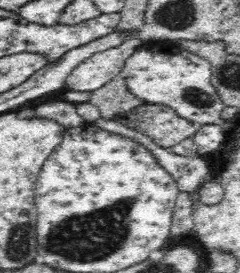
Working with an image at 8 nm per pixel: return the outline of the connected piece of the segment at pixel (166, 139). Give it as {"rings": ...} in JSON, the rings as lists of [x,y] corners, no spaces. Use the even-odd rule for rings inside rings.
{"rings":[[[145,103],[134,111],[120,114],[118,119],[126,127],[147,135],[165,148],[174,147],[180,142],[189,143],[196,132],[191,121],[164,104]]]}

